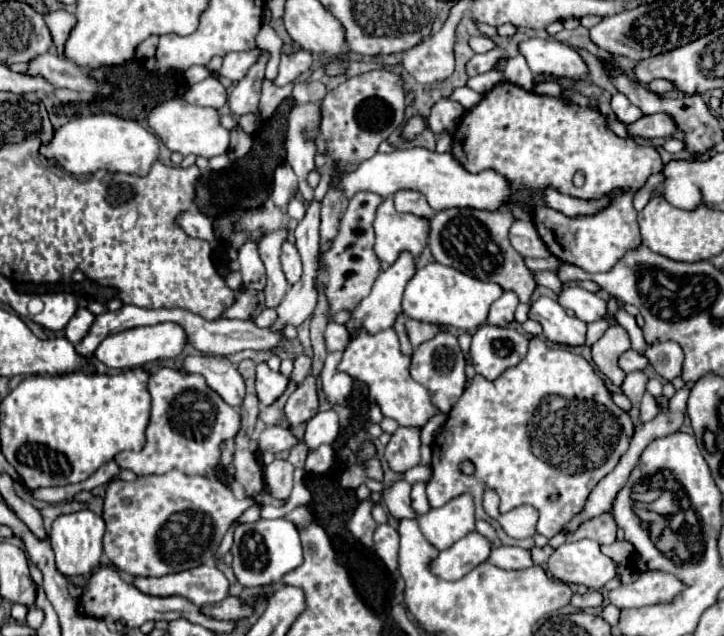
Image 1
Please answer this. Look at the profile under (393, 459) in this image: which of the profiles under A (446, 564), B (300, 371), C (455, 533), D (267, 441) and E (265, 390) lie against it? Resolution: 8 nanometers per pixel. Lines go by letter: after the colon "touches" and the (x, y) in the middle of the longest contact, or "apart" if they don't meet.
A: apart
B: apart
C: apart
D: apart
E: apart

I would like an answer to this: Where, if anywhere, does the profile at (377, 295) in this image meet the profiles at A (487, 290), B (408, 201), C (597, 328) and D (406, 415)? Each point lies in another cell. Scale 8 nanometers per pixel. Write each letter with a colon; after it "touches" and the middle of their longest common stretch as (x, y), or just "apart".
A: touches (405, 287)
B: apart
C: apart
D: touches (370, 332)

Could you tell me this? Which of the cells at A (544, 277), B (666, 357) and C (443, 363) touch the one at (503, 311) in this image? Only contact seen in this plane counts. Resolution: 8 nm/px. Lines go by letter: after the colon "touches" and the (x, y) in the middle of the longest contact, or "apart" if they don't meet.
A: apart
B: apart
C: apart

